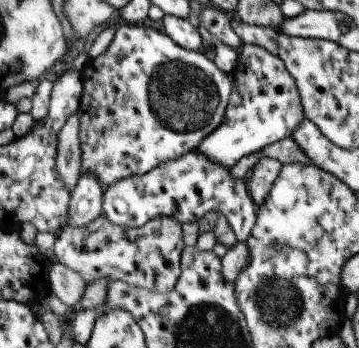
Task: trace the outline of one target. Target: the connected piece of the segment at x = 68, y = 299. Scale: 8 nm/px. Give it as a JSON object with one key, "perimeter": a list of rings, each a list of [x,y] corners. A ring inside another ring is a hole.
{"perimeter":[[[54,262],[48,272],[51,292],[66,305],[68,311],[84,293],[85,283],[79,273]]]}

